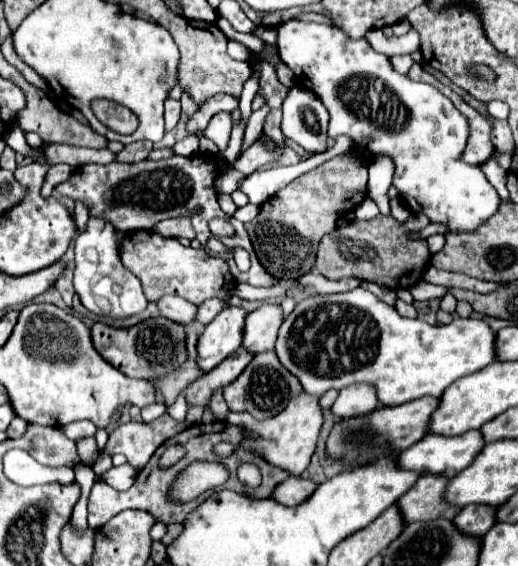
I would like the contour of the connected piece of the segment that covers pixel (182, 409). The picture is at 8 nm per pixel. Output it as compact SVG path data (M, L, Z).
M183 391L179 393L177 401L175 401L171 407L167 407L167 413L169 413L173 419L177 419L177 421L183 421L183 419L185 419L187 403L185 403L185 393L183 393Z

